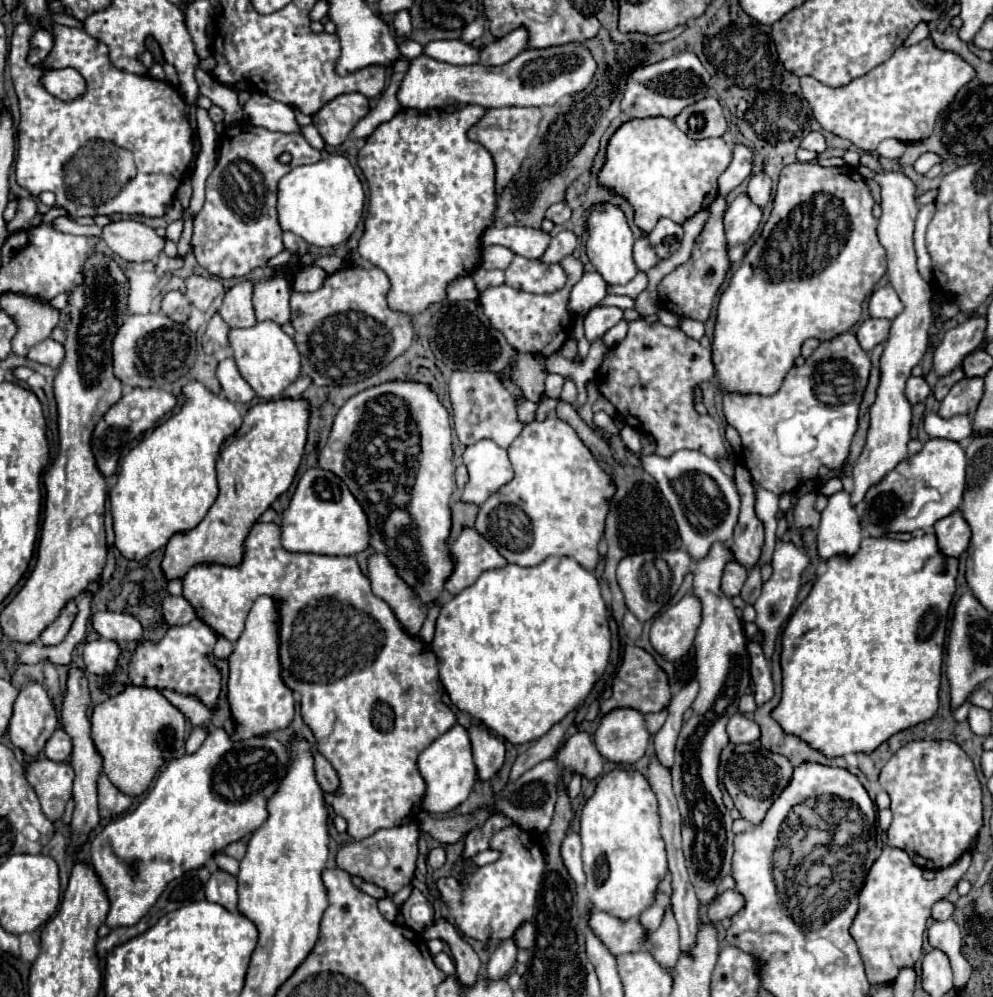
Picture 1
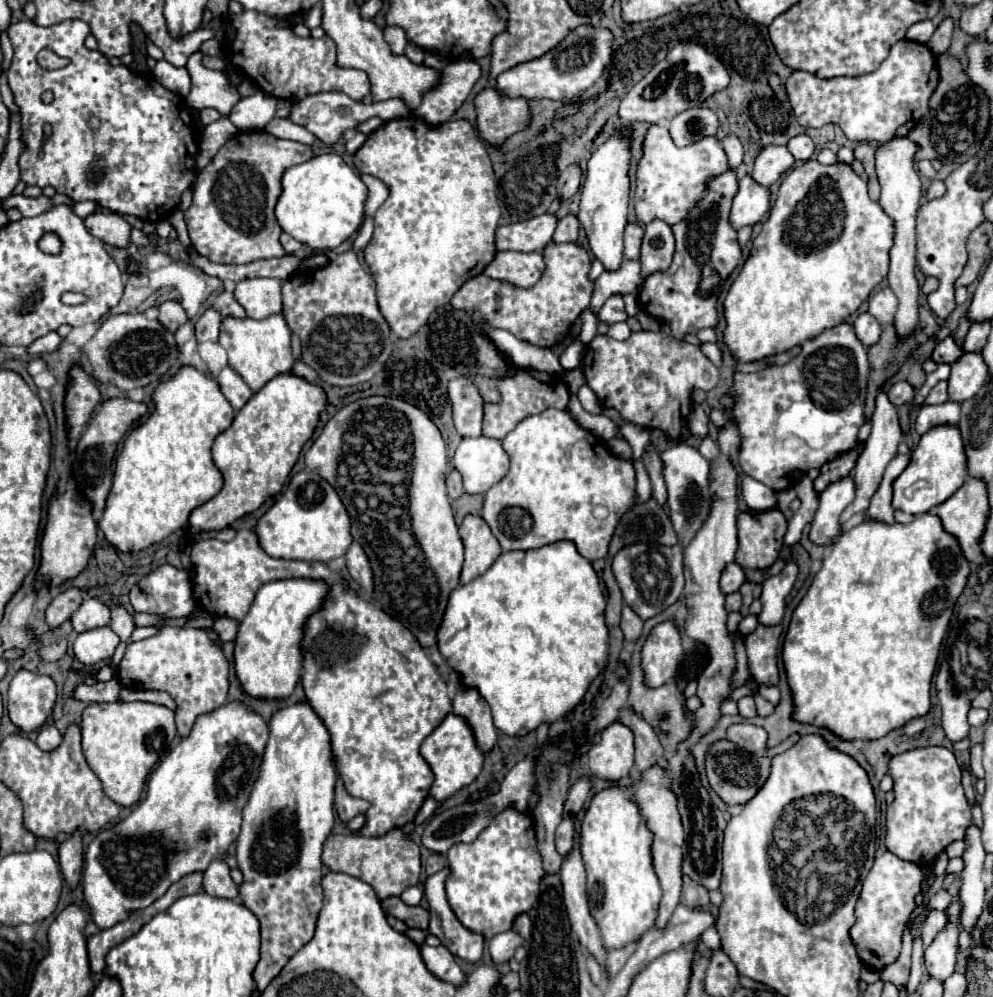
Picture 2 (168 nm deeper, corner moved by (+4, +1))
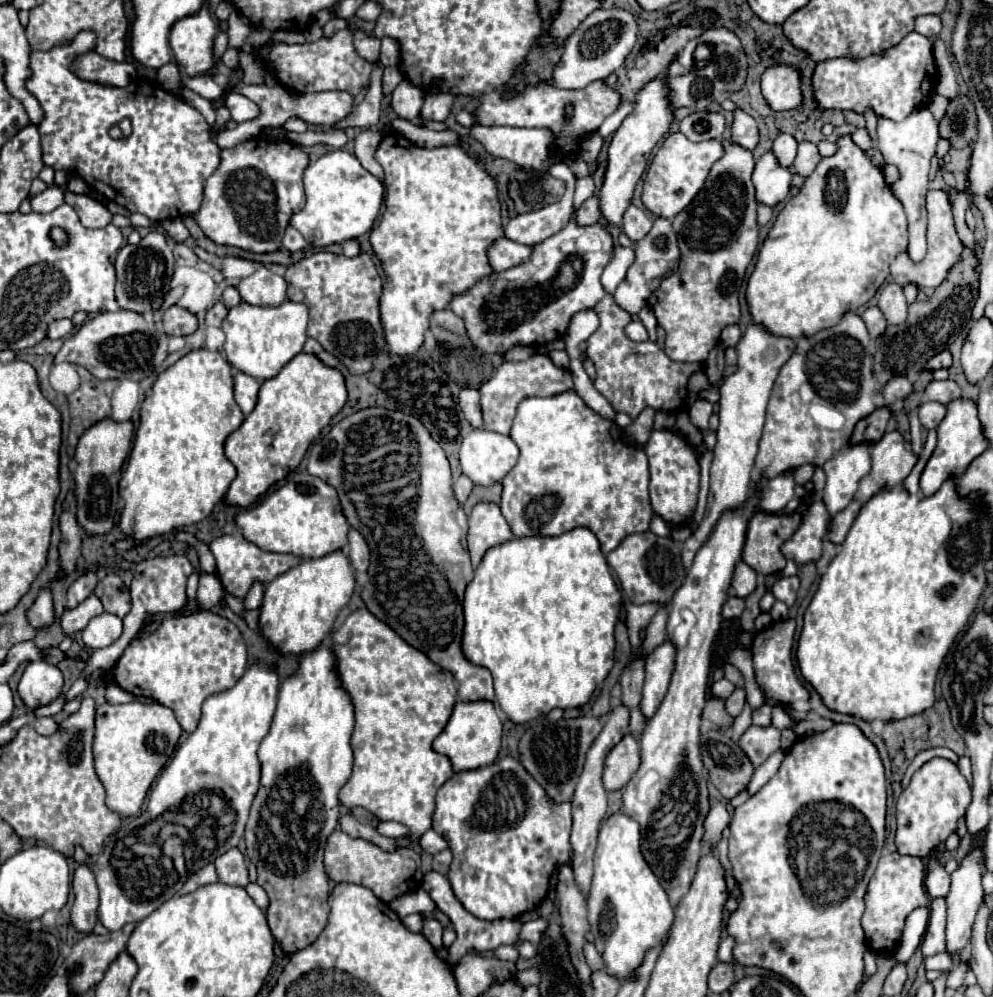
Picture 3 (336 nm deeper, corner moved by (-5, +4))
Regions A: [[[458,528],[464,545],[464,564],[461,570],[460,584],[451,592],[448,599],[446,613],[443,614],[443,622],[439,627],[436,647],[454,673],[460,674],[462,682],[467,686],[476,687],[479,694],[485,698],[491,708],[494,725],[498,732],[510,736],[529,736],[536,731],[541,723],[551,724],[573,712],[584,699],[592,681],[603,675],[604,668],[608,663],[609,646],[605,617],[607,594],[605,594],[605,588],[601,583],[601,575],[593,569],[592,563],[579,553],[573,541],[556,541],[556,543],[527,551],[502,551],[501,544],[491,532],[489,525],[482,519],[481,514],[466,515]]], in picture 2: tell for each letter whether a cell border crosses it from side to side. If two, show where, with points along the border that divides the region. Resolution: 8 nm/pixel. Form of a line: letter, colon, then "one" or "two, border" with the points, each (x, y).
A: two, border (502, 551), (482, 573), (460, 584)

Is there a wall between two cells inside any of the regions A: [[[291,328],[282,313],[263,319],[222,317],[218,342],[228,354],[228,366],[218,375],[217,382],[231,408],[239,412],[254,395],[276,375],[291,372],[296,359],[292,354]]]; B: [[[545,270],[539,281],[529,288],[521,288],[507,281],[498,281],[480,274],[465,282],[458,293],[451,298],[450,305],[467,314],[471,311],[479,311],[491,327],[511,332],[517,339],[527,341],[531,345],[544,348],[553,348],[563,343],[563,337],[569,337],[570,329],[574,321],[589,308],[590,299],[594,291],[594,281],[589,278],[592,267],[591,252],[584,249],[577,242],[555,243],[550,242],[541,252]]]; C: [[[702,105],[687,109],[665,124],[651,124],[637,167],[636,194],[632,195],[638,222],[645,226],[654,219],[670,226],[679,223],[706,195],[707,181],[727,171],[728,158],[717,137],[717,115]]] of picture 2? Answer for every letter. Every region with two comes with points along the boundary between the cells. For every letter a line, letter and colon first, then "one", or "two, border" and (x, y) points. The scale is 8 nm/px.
A: two, border (227, 366), (230, 366), (253, 392)
B: one
C: two, border (667, 125), (670, 138), (678, 146), (693, 143), (704, 136), (716, 136)

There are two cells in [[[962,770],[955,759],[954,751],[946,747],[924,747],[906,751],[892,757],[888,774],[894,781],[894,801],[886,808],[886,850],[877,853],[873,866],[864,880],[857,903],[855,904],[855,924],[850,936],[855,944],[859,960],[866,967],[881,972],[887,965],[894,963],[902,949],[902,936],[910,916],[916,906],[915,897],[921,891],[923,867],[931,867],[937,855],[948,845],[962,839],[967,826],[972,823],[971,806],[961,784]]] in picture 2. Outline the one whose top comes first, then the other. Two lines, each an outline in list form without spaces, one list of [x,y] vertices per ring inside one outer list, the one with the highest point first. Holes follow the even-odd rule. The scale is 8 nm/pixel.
[[[924,747],[906,751],[892,757],[888,765],[888,774],[894,781],[894,801],[886,808],[886,837],[884,838],[886,850],[893,855],[917,863],[920,867],[931,867],[937,855],[945,851],[948,845],[962,839],[967,826],[972,823],[971,806],[965,796],[961,784],[962,770],[955,759],[954,751],[946,747]]]
[[[889,850],[875,856],[855,904],[856,921],[850,930],[859,960],[866,967],[881,972],[898,959],[906,921],[914,913],[915,897],[921,891],[922,870],[919,864],[903,861]]]

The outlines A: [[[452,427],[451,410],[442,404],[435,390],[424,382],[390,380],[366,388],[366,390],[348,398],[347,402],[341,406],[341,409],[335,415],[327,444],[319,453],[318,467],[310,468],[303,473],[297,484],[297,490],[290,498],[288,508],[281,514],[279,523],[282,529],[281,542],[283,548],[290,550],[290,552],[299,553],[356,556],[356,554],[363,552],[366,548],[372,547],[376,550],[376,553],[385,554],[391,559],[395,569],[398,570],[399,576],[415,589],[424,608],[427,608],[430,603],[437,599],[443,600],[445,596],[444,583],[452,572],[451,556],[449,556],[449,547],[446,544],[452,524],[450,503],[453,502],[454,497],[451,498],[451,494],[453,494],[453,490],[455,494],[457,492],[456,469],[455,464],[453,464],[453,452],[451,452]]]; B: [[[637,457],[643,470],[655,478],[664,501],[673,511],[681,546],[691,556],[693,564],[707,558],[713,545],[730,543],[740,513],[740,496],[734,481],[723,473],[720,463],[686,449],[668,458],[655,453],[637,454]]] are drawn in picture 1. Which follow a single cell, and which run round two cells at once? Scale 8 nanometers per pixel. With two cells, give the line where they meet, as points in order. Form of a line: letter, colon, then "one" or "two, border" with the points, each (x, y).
A: two, border (318, 467), (329, 469), (338, 475), (365, 511), (370, 546)
B: one

